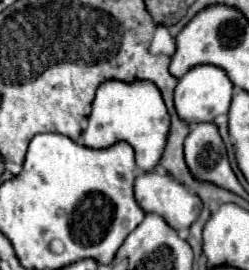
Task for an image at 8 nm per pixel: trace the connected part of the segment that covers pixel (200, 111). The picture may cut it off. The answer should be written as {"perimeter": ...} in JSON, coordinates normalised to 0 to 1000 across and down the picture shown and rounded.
{"perimeter":[[[783,241],[759,256],[703,322],[703,396],[727,441],[751,456],[799,456],[799,448],[855,448],[871,426],[912,419],[936,359],[936,307],[904,256],[871,241]]]}

